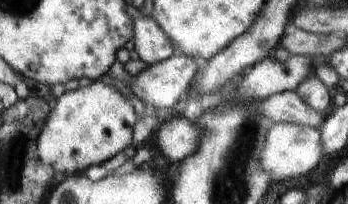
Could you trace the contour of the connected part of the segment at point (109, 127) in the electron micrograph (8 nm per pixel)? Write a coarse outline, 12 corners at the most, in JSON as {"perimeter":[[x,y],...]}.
{"perimeter":[[101,79],[65,92],[37,156],[79,175],[132,145],[138,120]]}

